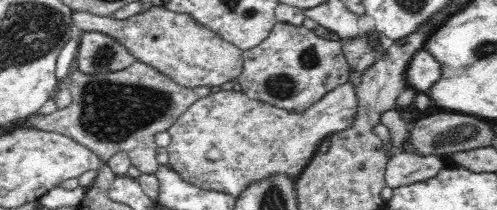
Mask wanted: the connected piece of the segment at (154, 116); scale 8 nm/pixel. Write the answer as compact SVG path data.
M138 60L127 68L100 75L72 71L72 103L50 114L36 113L26 117L21 126L66 134L91 149L103 161L108 161L119 151L126 152L134 167L143 174L153 174L159 167L154 135L169 130L195 101L210 95L210 88L176 85L152 66Z

